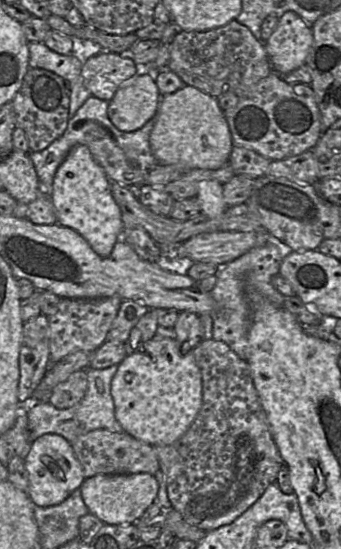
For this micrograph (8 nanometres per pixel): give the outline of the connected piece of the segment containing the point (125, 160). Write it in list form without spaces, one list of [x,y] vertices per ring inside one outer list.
[[[90,96],[69,119],[68,126],[63,135],[54,140],[42,151],[30,151],[38,179],[41,194],[51,195],[54,176],[69,151],[76,145],[85,145],[89,148],[95,161],[104,169],[111,182],[123,186],[144,185],[150,170],[158,164],[154,157],[149,137],[157,121],[157,113],[141,129],[134,132],[123,132],[117,129],[108,117],[109,102]]]

